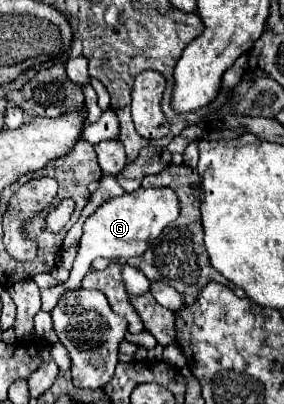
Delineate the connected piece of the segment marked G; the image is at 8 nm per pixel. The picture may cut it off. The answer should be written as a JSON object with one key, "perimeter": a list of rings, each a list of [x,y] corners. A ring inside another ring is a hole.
{"perimeter":[[[140,187],[134,193],[124,193],[122,197],[100,205],[84,223],[80,251],[73,262],[68,281],[62,285],[54,285],[52,289],[48,287],[48,289],[40,291],[42,293],[42,309],[52,311],[64,293],[78,289],[80,281],[88,273],[94,259],[98,259],[98,257],[130,259],[130,257],[142,255],[150,247],[152,239],[156,239],[168,223],[176,221],[178,215],[180,215],[178,195],[170,187],[152,187],[152,189]]]}

